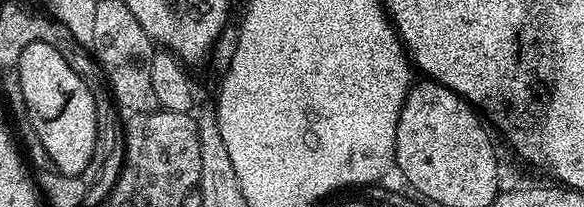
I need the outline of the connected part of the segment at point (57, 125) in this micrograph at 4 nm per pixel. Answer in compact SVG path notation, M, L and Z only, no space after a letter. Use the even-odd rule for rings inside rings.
M41 42L22 48L22 56L18 56L18 76L22 110L28 113L27 121L32 124L42 147L46 148L46 154L50 156L55 173L60 173L60 176L83 175L83 170L93 165L96 138L95 98L83 82L83 77L78 74L76 68L66 62L62 52L52 44Z

